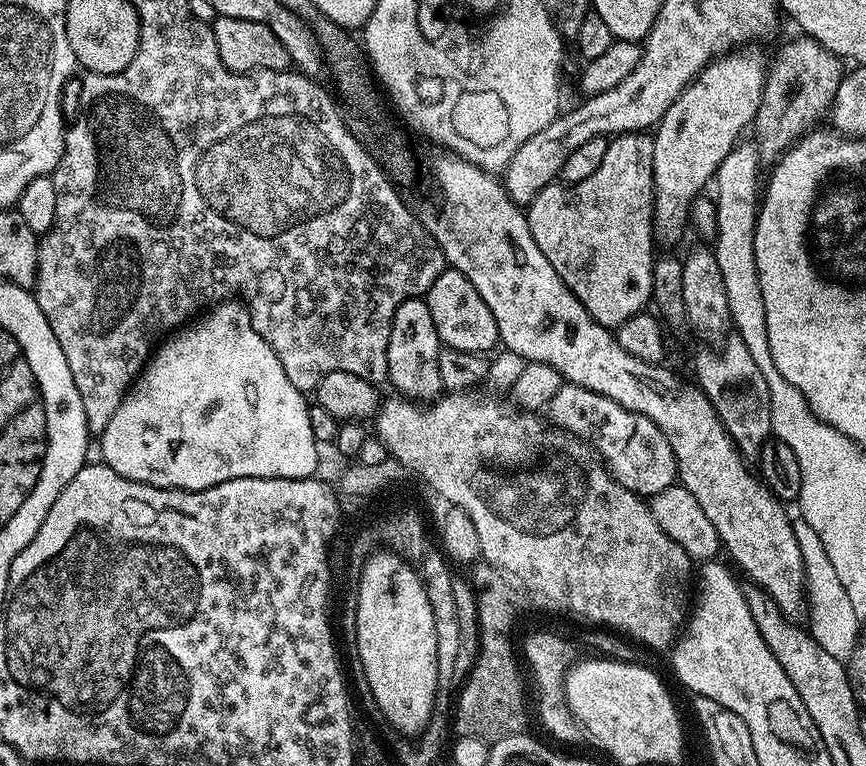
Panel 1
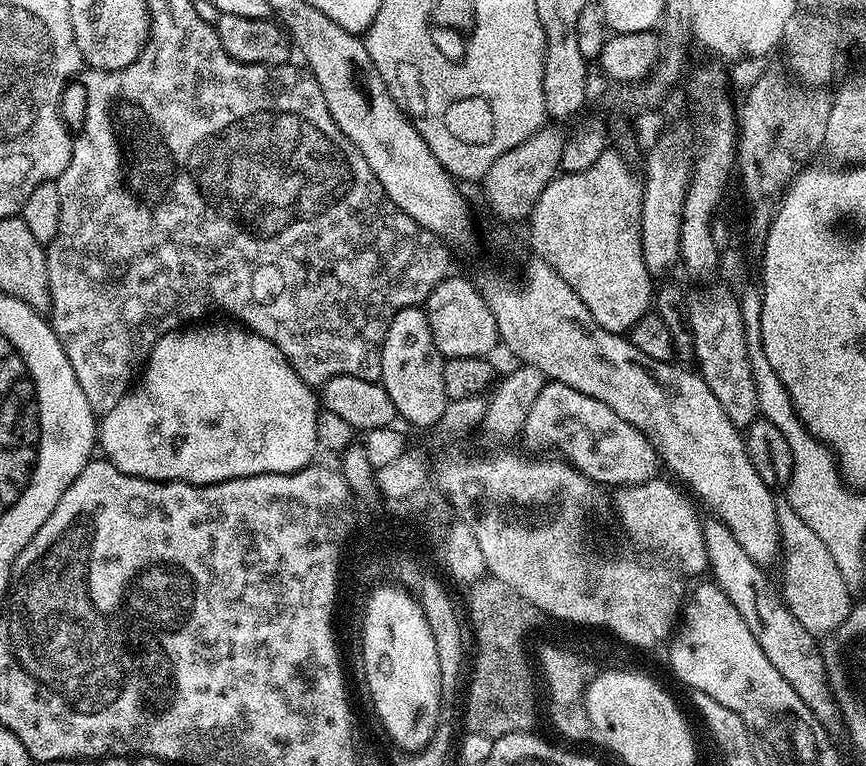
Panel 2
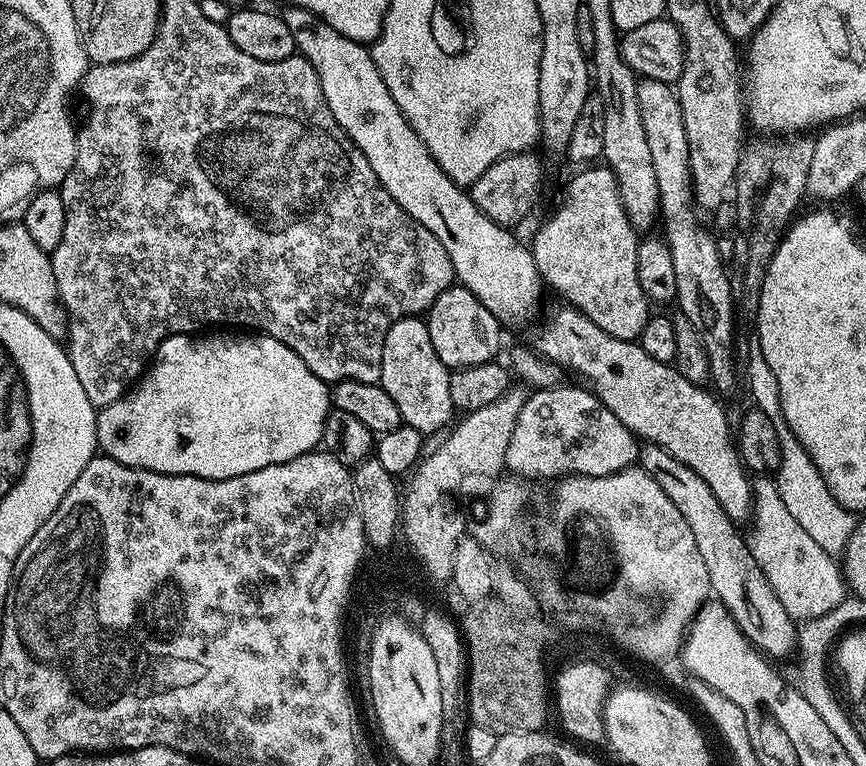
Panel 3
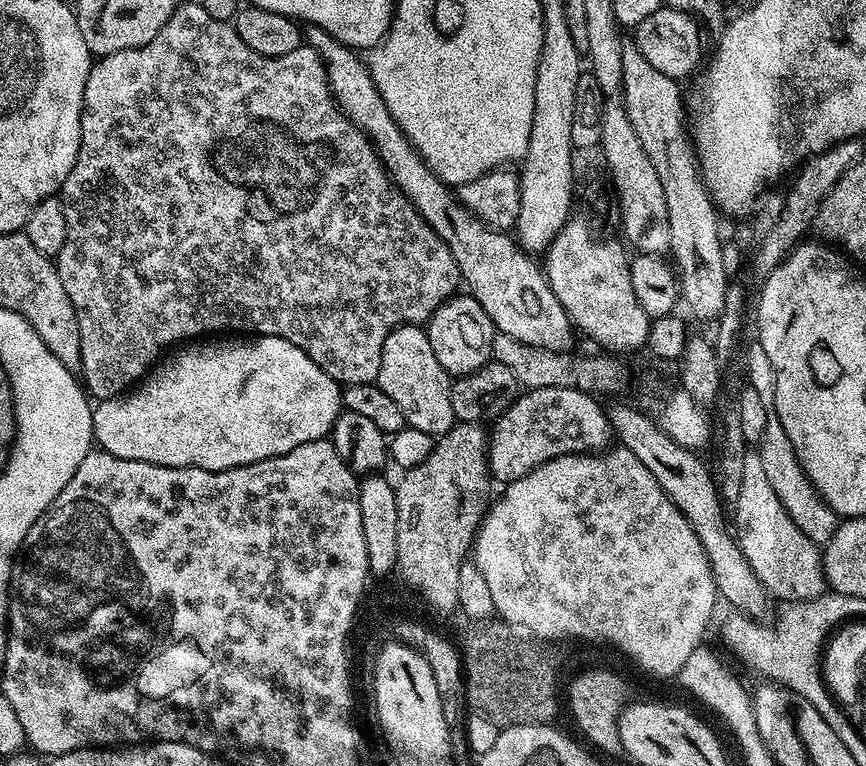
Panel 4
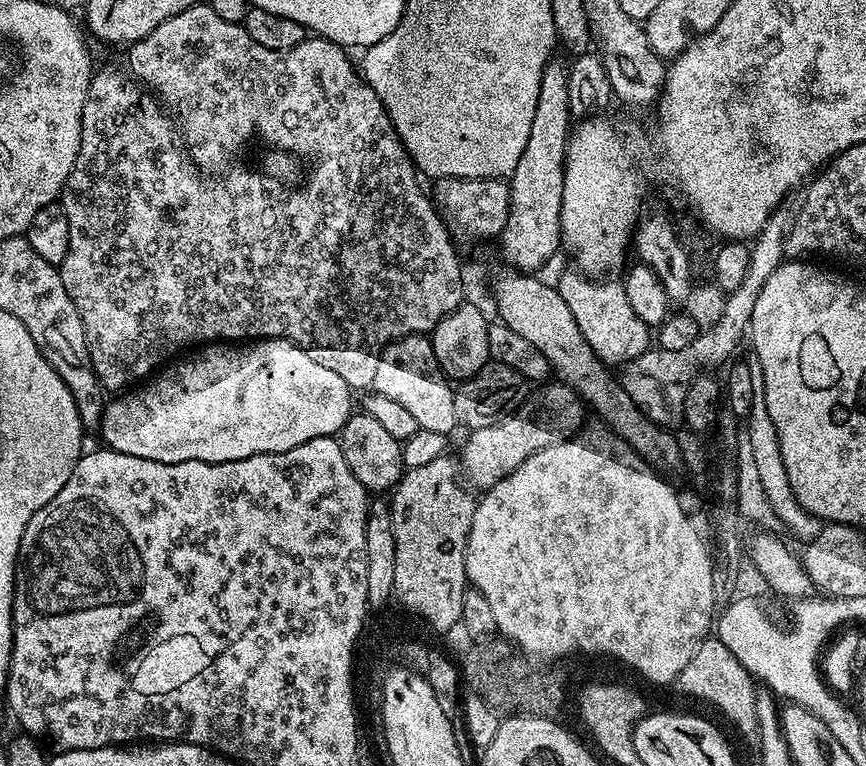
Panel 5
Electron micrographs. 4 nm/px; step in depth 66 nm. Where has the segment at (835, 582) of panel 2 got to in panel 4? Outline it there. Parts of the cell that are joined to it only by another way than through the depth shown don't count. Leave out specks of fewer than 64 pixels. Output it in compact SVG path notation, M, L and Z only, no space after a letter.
M748 450L744 456L740 494L732 508L732 530L739 548L769 595L789 603L825 595L828 587L821 549L798 529L779 502L756 450Z

